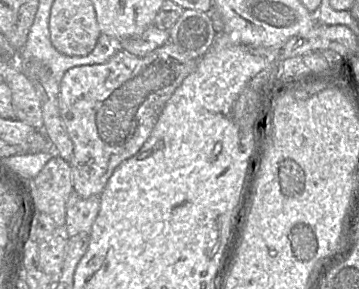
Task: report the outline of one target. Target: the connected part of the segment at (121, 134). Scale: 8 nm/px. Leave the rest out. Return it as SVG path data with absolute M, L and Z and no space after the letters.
M168 41L144 57L119 48L104 64L75 66L64 74L60 82L60 112L74 144L70 166L73 188L80 197L101 195L115 168L135 155L148 139L164 106L184 79L196 70L199 60L180 52Z

